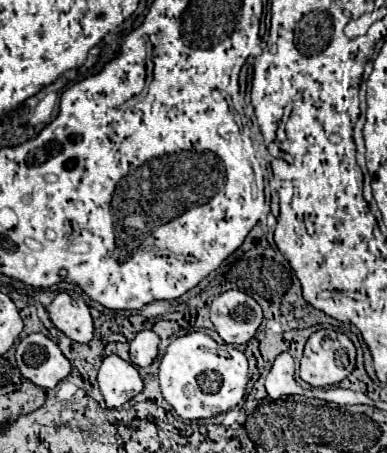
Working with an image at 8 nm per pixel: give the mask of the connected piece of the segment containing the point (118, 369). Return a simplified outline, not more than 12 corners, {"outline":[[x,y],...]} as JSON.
{"outline":[[116,354],[97,381],[108,408],[142,392],[138,370]]}

